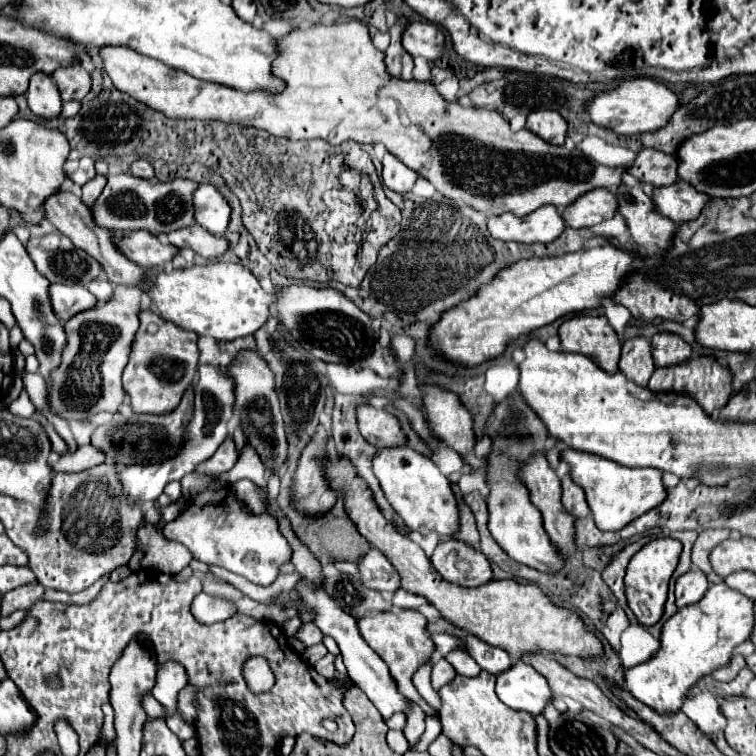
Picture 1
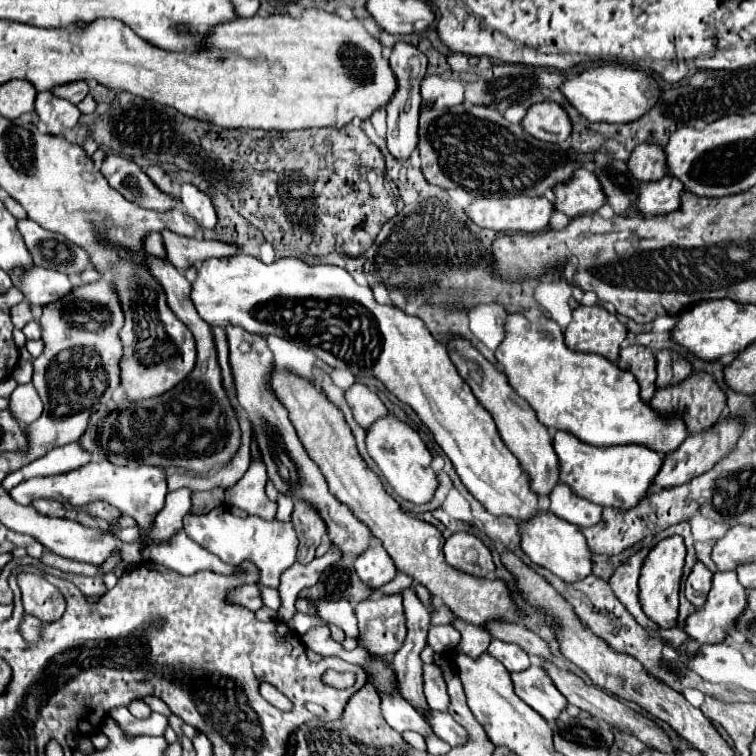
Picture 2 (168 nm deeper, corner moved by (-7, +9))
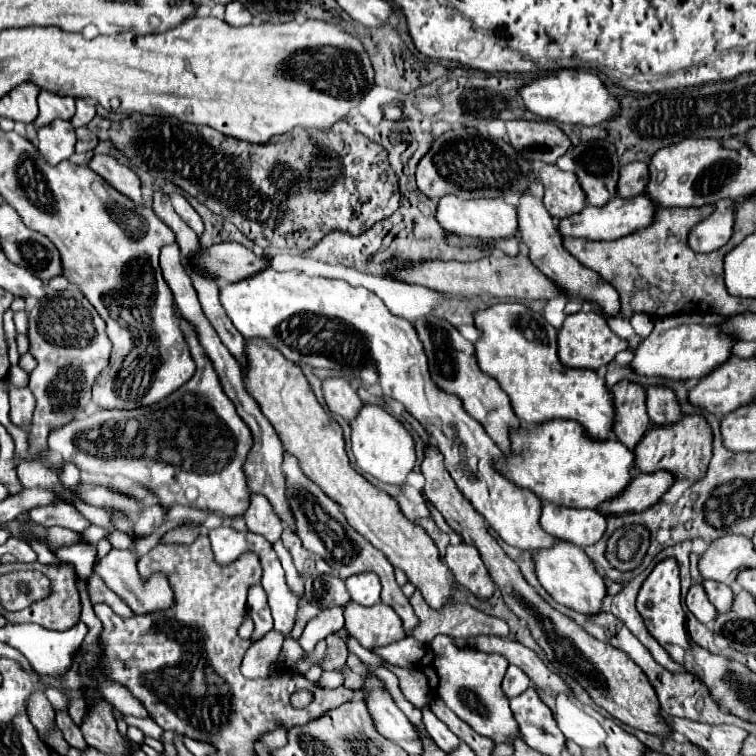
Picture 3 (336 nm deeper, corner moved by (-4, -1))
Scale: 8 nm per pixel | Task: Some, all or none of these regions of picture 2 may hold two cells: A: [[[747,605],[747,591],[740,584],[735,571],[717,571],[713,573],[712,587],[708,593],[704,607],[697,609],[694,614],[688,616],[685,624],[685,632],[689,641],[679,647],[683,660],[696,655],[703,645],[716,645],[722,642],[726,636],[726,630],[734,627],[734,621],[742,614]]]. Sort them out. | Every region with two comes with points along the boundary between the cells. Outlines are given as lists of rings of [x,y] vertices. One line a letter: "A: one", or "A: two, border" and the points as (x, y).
A: one

